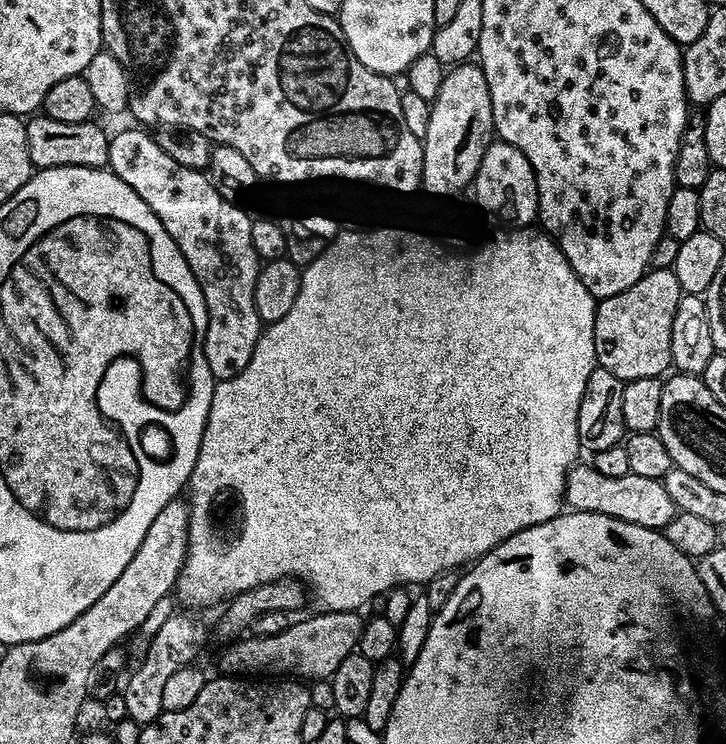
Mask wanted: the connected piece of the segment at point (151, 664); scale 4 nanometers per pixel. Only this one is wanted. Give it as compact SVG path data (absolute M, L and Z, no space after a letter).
M182 612L168 617L153 636L140 666L133 672L122 691L126 698L128 717L143 726L154 721L164 711L164 696L170 680L192 663L206 642L206 628L202 621Z

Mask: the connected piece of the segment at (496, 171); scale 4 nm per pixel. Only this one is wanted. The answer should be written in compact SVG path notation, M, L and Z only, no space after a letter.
M496 138L488 145L486 154L482 154L482 166L478 166L478 174L474 181L476 188L475 207L481 213L493 216L497 225L509 228L527 228L537 219L538 186L536 175L522 150L510 146L506 141Z

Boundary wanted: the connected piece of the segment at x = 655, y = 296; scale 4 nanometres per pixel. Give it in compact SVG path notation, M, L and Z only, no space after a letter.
M653 267L642 278L638 278L638 282L630 286L630 290L622 290L622 294L614 294L599 301L594 318L594 354L597 365L610 370L614 378L625 382L634 378L663 377L672 368L670 330L674 327L674 310L678 310L681 295L678 278L671 268Z

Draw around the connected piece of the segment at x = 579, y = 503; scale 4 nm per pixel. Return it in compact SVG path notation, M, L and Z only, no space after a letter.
M577 462L568 472L564 499L569 509L577 512L593 512L606 514L610 518L618 518L626 522L634 522L634 526L646 526L663 530L677 514L673 499L670 498L663 480L642 478L639 474L627 472L622 478L606 478L594 470L591 463Z

